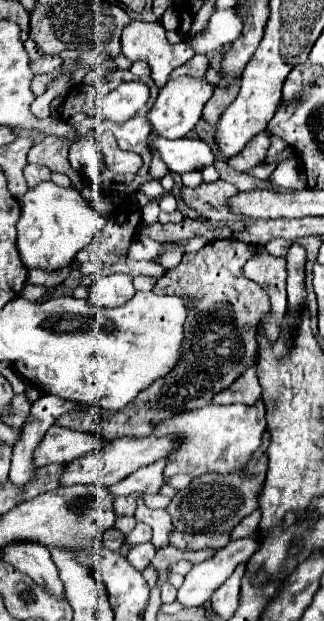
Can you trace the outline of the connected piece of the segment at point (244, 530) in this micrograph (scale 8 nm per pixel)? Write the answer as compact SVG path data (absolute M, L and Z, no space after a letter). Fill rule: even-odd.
M257 508L250 515L245 517L231 532L230 541L250 536L256 532L261 519L261 510Z

